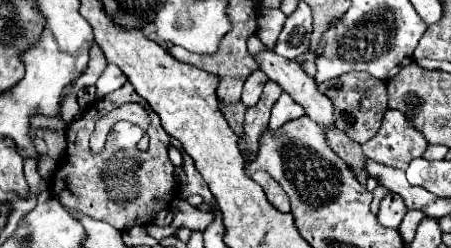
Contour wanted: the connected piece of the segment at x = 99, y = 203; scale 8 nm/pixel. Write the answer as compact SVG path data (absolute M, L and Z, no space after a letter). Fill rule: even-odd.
M125 83L117 91L109 93L103 101L107 103L109 109L103 111L103 103L91 105L91 111L85 111L83 115L89 117L89 123L97 123L105 113L109 113L115 107L121 107L127 101L137 101L139 105L145 107L145 111L151 117L149 123L149 137L151 137L151 153L141 153L141 151L103 151L99 155L91 155L89 151L89 137L91 137L91 127L79 127L79 147L67 139L67 153L65 159L59 163L55 177L53 177L53 193L59 197L61 205L77 209L81 213L87 213L93 219L107 221L119 231L127 231L135 225L147 223L157 211L159 203L155 203L155 197L165 197L173 193L179 185L173 177L173 163L169 161L167 155L167 145L169 137L165 129L161 127L161 121L157 113L147 107L147 101L141 99L135 89ZM59 181L65 183L67 191L59 191Z

